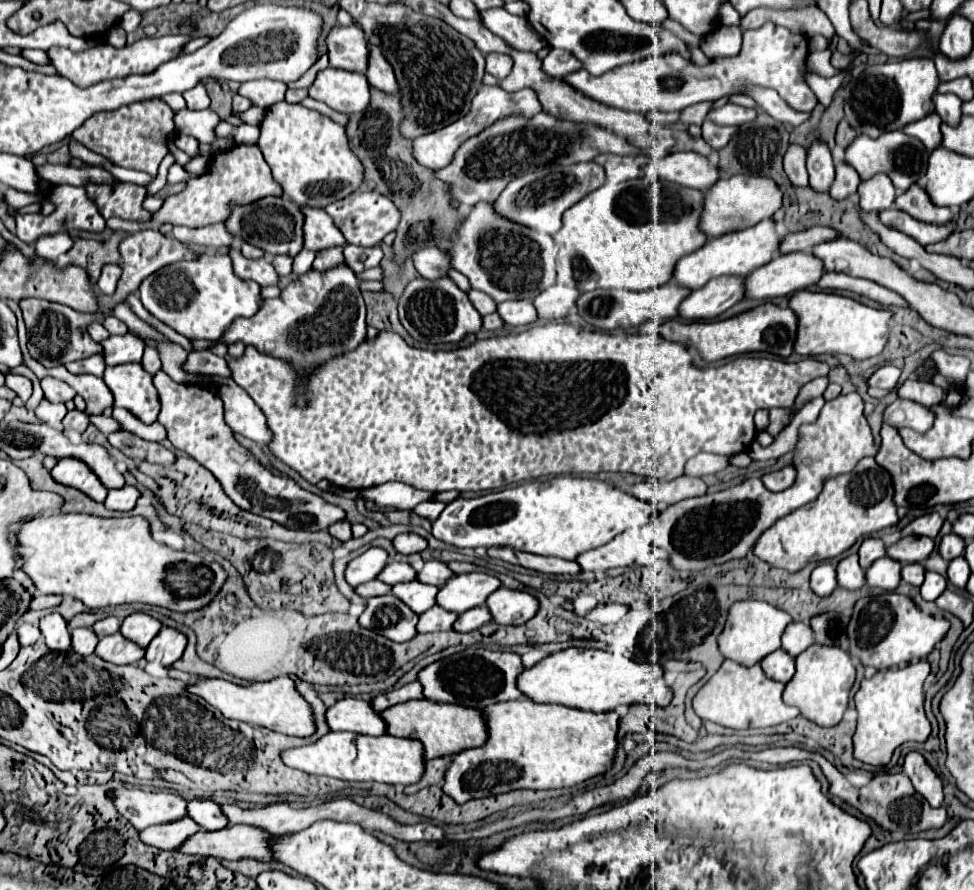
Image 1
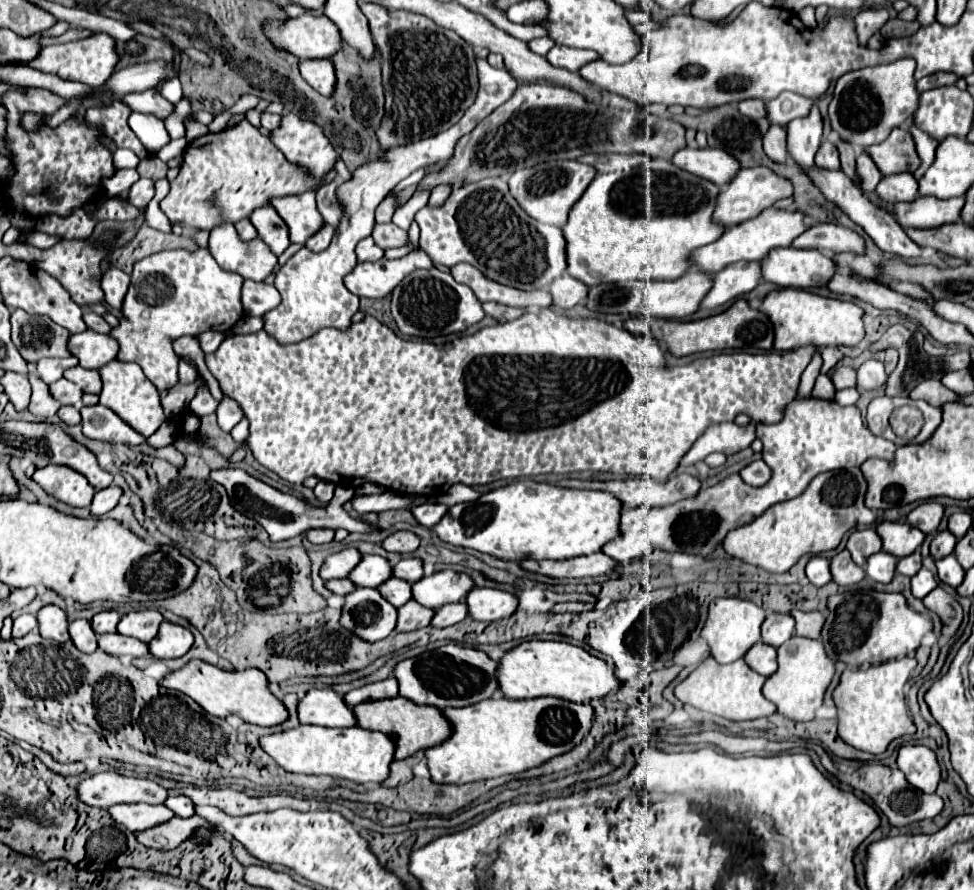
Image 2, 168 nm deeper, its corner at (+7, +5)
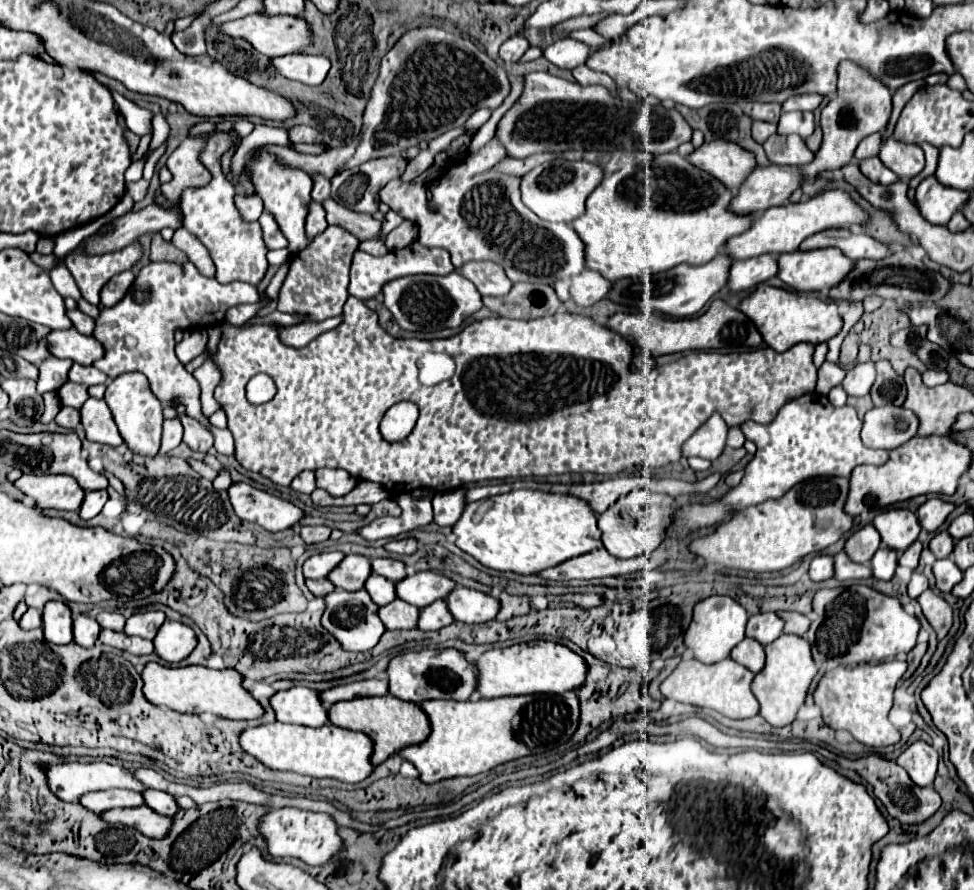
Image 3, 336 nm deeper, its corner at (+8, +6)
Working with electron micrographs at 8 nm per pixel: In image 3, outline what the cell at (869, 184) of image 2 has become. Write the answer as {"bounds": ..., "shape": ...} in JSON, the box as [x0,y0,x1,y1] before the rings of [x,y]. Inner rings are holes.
{"bounds":[855,134,881,160],"shape":[[[869,134],[865,140],[859,142],[857,150],[855,150],[855,160],[863,160],[863,158],[869,158],[869,156],[877,156],[881,148],[881,134]]]}

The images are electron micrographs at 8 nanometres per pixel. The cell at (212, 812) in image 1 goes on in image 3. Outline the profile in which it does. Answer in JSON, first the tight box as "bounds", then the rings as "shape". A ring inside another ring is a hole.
{"bounds":[141,790,177,816],"shape":[[[145,790],[141,792],[143,800],[145,800],[145,806],[149,806],[153,812],[157,814],[163,814],[163,816],[175,816],[177,812],[177,804],[173,800],[173,796],[169,796],[167,792],[159,792],[159,790]]]}

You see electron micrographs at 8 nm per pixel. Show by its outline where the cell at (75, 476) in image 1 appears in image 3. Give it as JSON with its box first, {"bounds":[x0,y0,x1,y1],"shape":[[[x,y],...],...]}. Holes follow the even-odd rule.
{"bounds":[13,476,85,510],"shape":[[[21,476],[13,482],[17,490],[29,496],[39,510],[79,510],[85,492],[77,488],[71,476]]]}

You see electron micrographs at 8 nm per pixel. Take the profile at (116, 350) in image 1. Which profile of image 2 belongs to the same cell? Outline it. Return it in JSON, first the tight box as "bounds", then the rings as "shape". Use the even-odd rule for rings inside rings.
{"bounds":[70,329,120,369],"shape":[[[92,329],[70,337],[70,351],[86,369],[100,369],[102,365],[110,363],[112,359],[116,359],[118,349],[120,345],[112,335],[94,333]]]}

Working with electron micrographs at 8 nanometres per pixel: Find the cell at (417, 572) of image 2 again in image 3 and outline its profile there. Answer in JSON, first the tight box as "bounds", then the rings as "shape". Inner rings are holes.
{"bounds":[371,558,405,582],"shape":[[[373,558],[371,568],[373,574],[379,574],[391,582],[399,582],[405,578],[405,566],[393,558]]]}

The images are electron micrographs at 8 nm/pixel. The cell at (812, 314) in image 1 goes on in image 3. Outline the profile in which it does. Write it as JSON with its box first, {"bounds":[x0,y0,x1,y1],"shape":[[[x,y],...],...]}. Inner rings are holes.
{"bounds":[739,284,843,352],"shape":[[[759,284],[745,300],[741,300],[739,310],[745,316],[749,316],[749,320],[753,320],[755,328],[763,336],[763,342],[775,352],[785,352],[799,342],[811,342],[811,344],[827,342],[843,326],[837,304],[823,302],[815,296],[799,296],[799,292],[773,288],[767,284]]]}

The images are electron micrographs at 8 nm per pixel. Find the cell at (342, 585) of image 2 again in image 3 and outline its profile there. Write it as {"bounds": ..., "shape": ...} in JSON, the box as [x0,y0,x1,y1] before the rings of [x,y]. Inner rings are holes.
{"bounds":[305,578,335,596],"shape":[[[321,578],[321,580],[305,580],[305,584],[307,584],[307,588],[309,588],[309,592],[313,596],[325,596],[325,594],[329,594],[329,592],[335,590],[333,584],[329,584],[327,578]]]}

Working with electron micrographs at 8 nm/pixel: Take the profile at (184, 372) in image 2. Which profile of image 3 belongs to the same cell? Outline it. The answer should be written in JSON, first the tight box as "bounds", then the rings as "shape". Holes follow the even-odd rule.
{"bounds":[175,328,207,364],"shape":[[[189,328],[183,332],[183,340],[175,346],[175,354],[181,360],[181,364],[187,364],[205,350],[205,344],[207,344],[207,330]]]}

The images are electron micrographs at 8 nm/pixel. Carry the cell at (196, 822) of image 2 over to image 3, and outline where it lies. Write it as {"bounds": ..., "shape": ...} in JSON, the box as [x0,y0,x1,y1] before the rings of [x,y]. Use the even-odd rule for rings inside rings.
{"bounds":[99,806,173,836],"shape":[[[137,806],[137,808],[111,808],[103,814],[99,814],[101,820],[109,824],[123,824],[133,826],[145,836],[165,836],[169,832],[173,820],[167,816],[157,816],[151,808]]]}

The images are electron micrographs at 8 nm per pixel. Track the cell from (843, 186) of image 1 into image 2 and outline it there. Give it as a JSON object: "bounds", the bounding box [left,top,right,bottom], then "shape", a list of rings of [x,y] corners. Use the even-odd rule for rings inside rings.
{"bounds":[816,141,840,169],"shape":[[[830,141],[822,143],[822,149],[818,151],[818,157],[816,157],[816,165],[820,169],[840,169],[838,151],[836,151],[834,143],[830,143]]]}

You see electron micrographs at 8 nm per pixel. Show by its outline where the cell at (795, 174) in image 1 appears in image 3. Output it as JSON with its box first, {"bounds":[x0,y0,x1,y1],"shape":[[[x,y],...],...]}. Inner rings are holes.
{"bounds":[751,120,777,144],"shape":[[[753,120],[753,124],[751,124],[751,134],[759,144],[763,144],[773,132],[777,132],[777,124],[759,122],[759,120]]]}

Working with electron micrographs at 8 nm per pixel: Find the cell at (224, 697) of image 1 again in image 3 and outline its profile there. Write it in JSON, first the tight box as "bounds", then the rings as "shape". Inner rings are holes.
{"bounds":[143,662,263,720],"shape":[[[147,662],[143,672],[143,696],[155,706],[167,706],[175,712],[201,714],[209,712],[221,718],[255,720],[263,714],[261,704],[241,686],[241,674],[235,670],[211,670],[205,666],[169,668],[157,662]]]}

